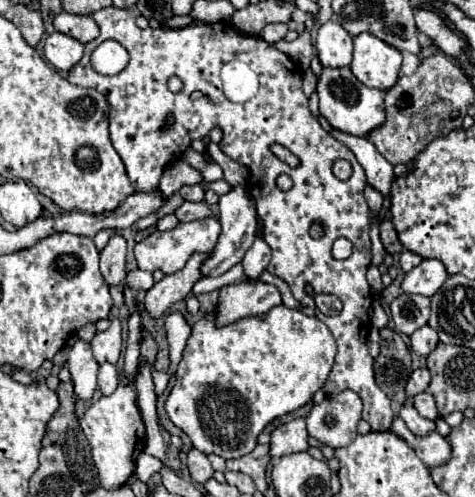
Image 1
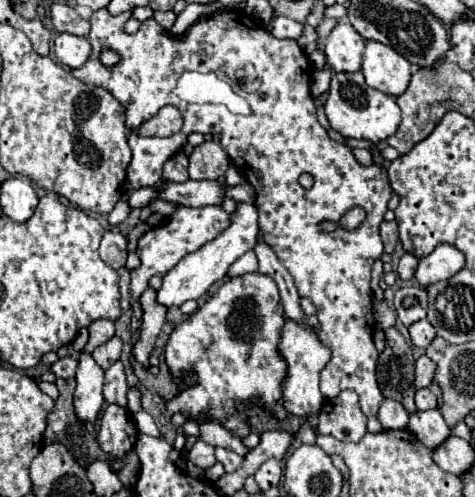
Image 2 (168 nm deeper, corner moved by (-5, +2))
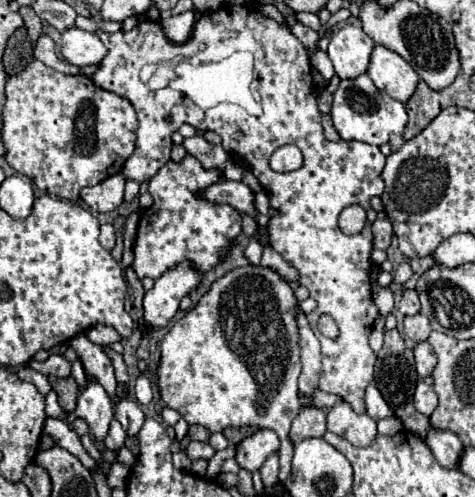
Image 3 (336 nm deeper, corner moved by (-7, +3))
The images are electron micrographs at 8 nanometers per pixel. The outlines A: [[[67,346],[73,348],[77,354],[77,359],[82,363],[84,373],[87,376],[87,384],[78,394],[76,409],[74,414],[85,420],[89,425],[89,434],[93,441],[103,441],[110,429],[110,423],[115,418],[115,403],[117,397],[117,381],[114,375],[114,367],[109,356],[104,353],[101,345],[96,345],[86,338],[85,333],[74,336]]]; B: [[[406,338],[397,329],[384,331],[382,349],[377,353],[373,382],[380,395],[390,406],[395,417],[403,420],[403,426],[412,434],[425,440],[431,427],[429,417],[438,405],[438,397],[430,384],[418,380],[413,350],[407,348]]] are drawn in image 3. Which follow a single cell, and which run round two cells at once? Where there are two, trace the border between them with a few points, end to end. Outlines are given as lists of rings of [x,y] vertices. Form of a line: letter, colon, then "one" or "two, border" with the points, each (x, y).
A: two, border (88, 380), (97, 382), (114, 403)
B: two, border (418, 380), (413, 391), (412, 403), (421, 413), (428, 417)

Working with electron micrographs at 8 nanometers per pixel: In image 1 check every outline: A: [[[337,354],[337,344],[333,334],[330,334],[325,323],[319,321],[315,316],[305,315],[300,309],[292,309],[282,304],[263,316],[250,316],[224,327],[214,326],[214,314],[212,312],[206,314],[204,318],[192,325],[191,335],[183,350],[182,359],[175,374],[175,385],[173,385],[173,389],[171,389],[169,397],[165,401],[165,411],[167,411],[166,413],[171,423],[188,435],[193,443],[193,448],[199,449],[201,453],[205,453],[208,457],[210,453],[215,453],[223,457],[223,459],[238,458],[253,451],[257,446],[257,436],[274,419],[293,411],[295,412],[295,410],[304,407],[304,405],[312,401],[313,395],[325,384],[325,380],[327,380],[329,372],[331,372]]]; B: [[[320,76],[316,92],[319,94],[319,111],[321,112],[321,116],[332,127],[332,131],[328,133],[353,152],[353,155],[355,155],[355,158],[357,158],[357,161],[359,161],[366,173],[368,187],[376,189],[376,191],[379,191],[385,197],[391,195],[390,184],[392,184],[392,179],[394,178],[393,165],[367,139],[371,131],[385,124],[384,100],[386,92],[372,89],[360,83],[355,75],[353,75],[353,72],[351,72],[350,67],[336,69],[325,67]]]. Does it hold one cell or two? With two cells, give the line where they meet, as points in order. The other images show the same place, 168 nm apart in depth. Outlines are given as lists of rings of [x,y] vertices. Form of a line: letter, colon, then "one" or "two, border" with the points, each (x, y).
A: one
B: two, border (332, 130), (337, 128), (340, 131), (366, 138)

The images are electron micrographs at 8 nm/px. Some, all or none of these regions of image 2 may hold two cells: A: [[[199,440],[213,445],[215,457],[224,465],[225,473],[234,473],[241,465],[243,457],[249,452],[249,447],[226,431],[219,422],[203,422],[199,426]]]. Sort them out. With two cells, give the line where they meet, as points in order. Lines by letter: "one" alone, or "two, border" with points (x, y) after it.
A: two, border (214, 447), (228, 448), (242, 457)

